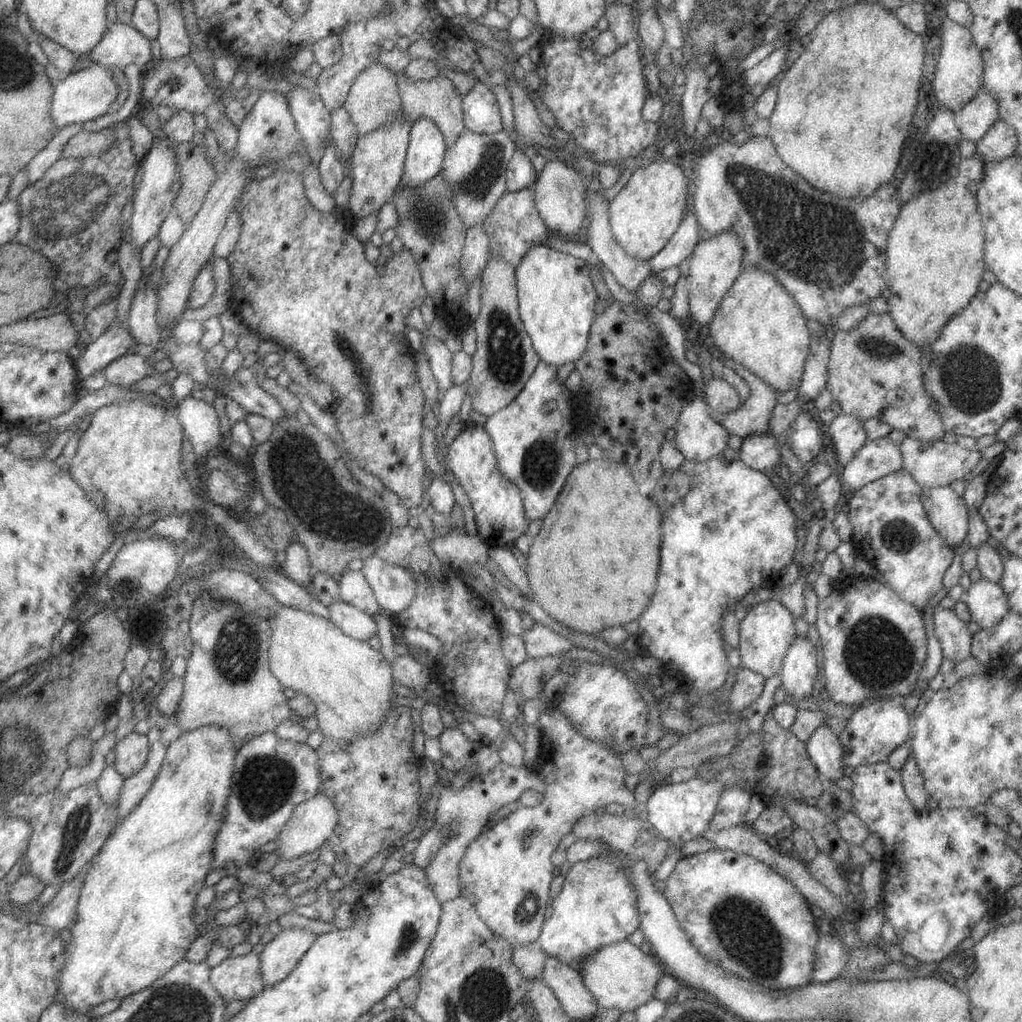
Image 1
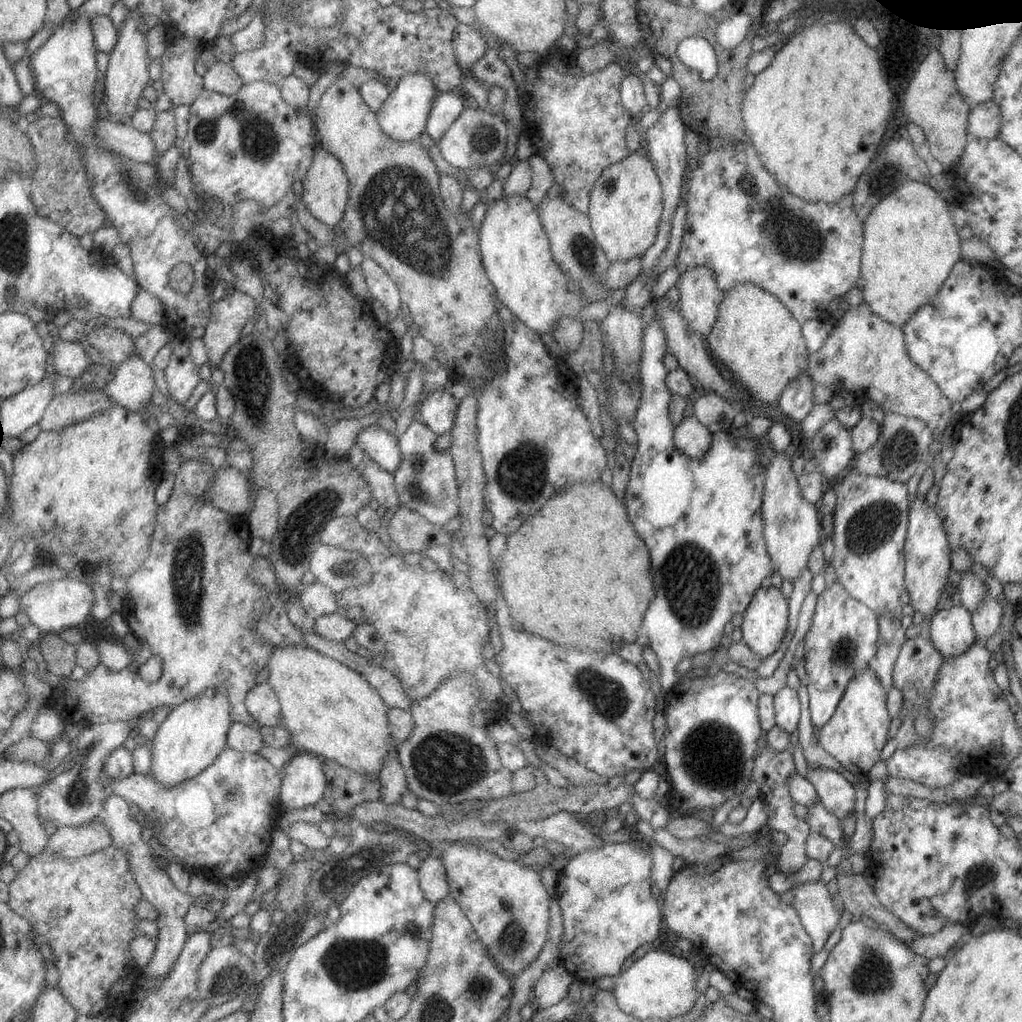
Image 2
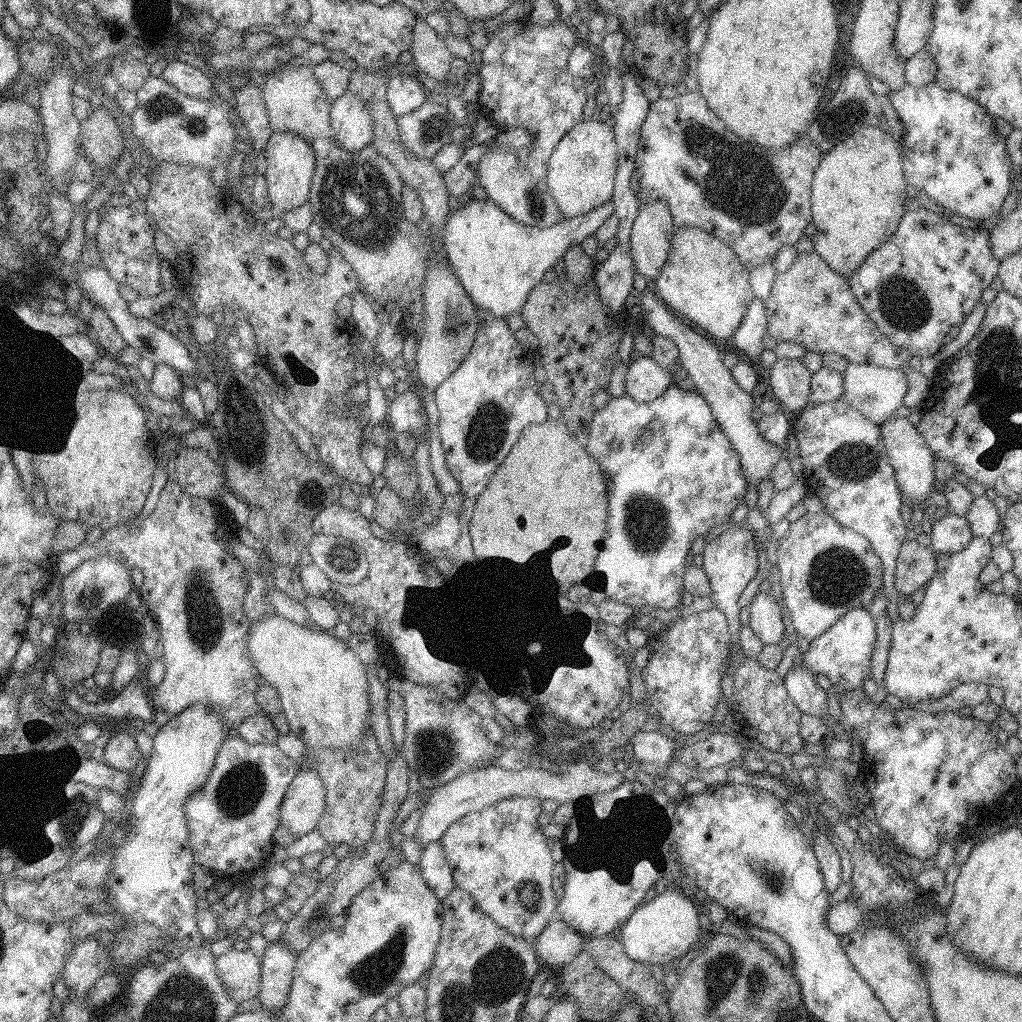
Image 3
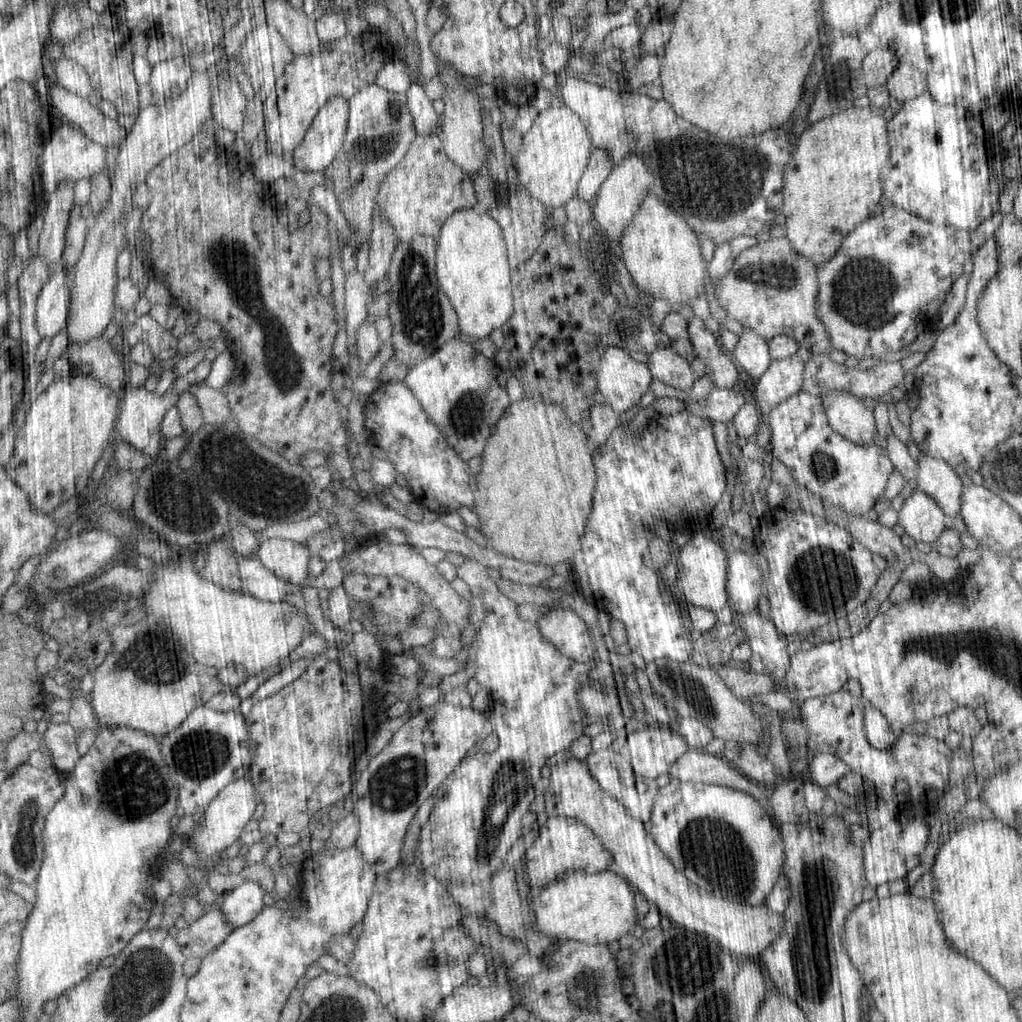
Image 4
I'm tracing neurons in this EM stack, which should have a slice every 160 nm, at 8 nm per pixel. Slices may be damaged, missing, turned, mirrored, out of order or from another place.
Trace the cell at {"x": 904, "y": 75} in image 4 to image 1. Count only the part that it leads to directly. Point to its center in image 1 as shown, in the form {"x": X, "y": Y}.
{"x": 1001, "y": 140}

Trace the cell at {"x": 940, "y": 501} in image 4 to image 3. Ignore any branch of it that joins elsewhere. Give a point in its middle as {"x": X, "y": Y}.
{"x": 982, "y": 518}

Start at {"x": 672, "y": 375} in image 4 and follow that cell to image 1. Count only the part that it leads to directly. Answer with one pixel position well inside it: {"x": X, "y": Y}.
{"x": 752, "y": 418}

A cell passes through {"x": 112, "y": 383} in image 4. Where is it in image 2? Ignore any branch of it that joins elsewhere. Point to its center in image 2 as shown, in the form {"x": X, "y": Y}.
{"x": 71, "y": 360}

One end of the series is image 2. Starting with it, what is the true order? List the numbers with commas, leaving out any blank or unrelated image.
2, 3, 1, 4

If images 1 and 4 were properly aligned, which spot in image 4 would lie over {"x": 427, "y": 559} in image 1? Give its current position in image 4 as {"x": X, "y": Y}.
{"x": 360, "y": 518}

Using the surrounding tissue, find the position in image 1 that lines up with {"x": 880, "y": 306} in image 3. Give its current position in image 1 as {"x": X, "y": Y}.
{"x": 951, "y": 385}

